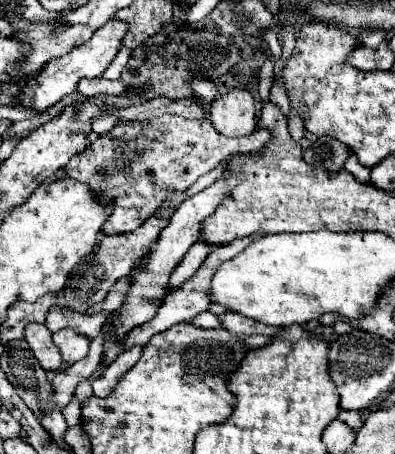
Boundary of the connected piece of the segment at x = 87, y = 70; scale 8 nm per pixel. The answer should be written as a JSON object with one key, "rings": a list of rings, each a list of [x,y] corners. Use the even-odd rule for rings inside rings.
{"rings":[[[108,20],[102,28],[98,28],[94,32],[94,36],[78,46],[76,50],[68,52],[66,56],[62,58],[56,58],[52,62],[48,62],[48,66],[44,66],[34,78],[26,80],[26,86],[16,94],[18,98],[18,104],[22,104],[24,108],[30,108],[34,112],[44,112],[48,110],[52,104],[56,104],[60,98],[76,92],[76,86],[78,86],[78,80],[82,78],[98,78],[102,76],[102,72],[108,68],[108,64],[114,60],[118,48],[120,48],[120,42],[126,34],[126,24],[120,22],[120,20]]]}

